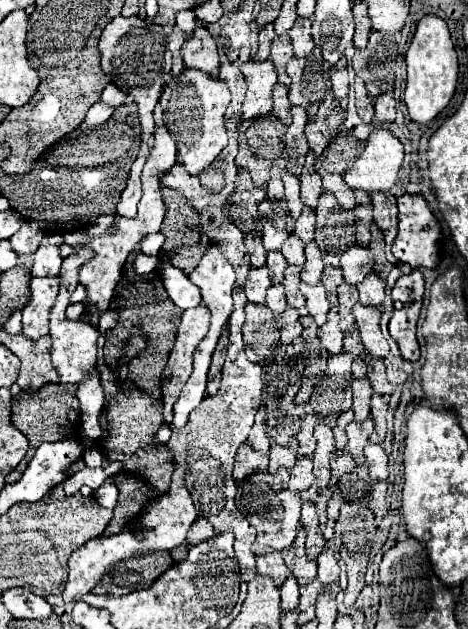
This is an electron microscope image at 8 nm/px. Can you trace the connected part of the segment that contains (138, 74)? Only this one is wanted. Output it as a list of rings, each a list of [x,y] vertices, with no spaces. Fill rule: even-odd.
[[[114,17],[102,31],[100,41],[98,41],[98,49],[100,49],[100,63],[102,63],[102,71],[112,79],[112,83],[134,97],[134,103],[138,105],[138,119],[140,119],[140,129],[142,129],[142,139],[140,139],[140,153],[138,159],[134,161],[132,169],[130,169],[130,177],[128,177],[128,187],[122,191],[120,203],[118,203],[118,215],[122,217],[134,217],[136,215],[136,205],[140,201],[142,195],[142,183],[140,183],[140,173],[142,167],[150,155],[150,147],[148,147],[148,139],[154,133],[154,119],[152,119],[152,111],[162,95],[164,89],[164,77],[170,73],[170,59],[172,53],[166,47],[166,33],[150,23],[148,19],[142,17]]]

